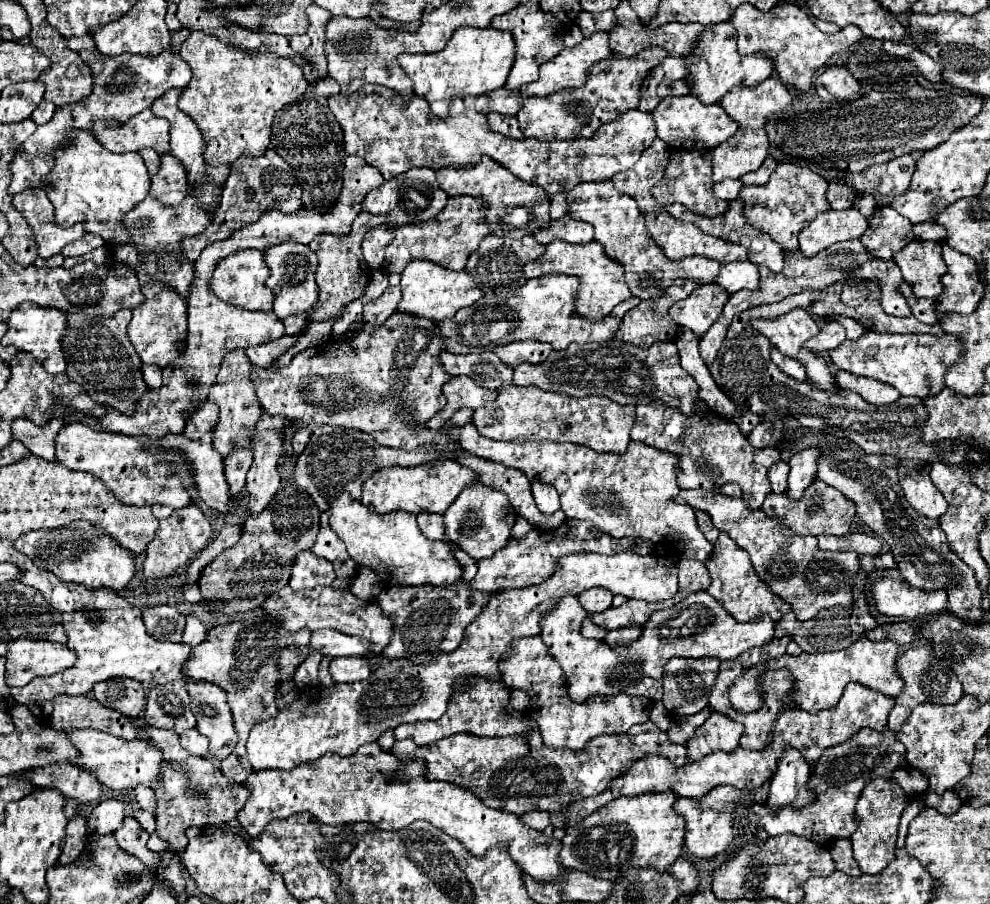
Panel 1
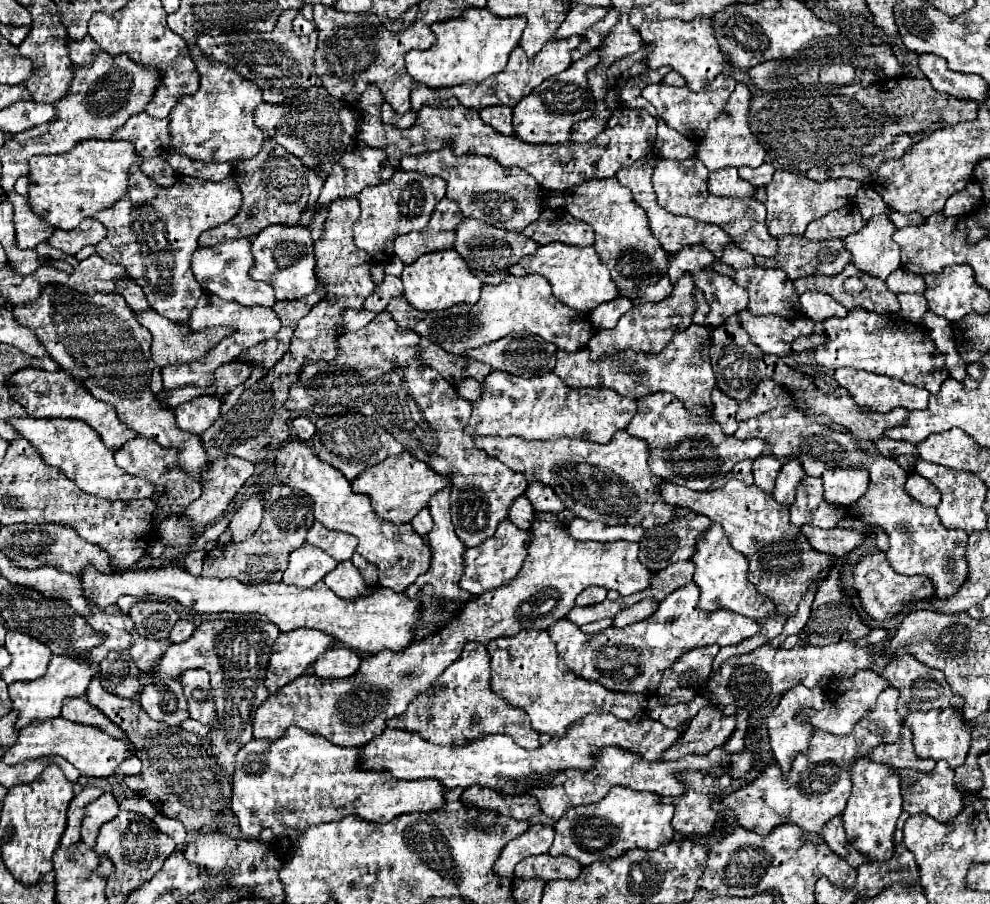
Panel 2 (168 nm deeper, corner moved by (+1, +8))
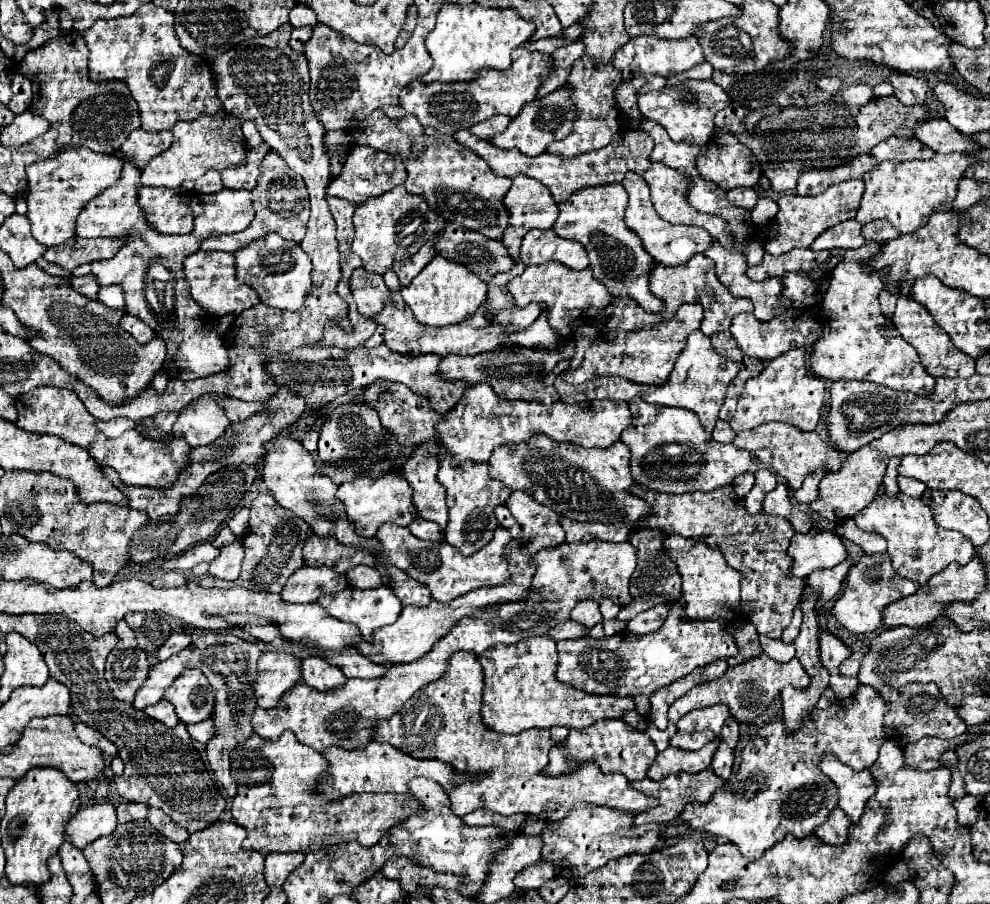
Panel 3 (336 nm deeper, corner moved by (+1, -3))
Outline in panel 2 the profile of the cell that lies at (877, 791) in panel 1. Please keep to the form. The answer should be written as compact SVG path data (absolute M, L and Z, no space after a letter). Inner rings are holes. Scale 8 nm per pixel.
M856 758L850 768L852 776L852 794L848 798L846 810L842 814L848 842L868 856L870 862L884 862L894 854L894 830L896 820L902 812L902 794L900 778L894 774L892 766L874 764L870 758Z

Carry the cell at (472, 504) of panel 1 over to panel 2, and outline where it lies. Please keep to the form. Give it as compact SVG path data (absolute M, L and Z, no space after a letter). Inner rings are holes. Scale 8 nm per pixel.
M384 310L380 312L368 326L346 332L338 338L340 344L340 354L336 358L336 370L334 374L326 374L324 368L320 368L324 362L308 362L304 366L304 372L296 384L290 388L290 396L286 400L286 408L292 412L314 412L316 416L326 416L326 414L340 414L346 410L360 412L372 420L376 420L382 428L386 428L394 438L416 458L432 466L434 472L438 474L450 474L452 480L452 492L450 492L450 510L452 510L452 522L458 538L466 546L478 546L486 538L492 538L496 532L498 522L508 518L508 506L524 494L528 480L518 474L508 470L502 462L496 458L488 456L484 450L476 448L472 438L464 434L464 428L468 424L472 404L466 402L464 398L458 396L454 386L446 382L436 370L424 366L418 360L418 342L420 336L410 330L402 330L396 326L396 322L390 318L390 314ZM302 384L302 400L300 396L296 398L296 390Z

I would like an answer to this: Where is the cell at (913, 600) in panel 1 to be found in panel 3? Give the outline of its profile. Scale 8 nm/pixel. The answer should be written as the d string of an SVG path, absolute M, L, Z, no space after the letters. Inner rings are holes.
M864 555L848 573L846 577L846 589L842 597L834 603L834 617L840 625L844 625L852 633L872 633L882 627L882 611L894 603L900 601L920 589L918 583L906 581L898 577L890 565L888 555Z

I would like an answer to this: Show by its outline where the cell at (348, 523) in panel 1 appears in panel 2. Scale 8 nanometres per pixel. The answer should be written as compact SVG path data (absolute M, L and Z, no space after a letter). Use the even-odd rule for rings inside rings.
M292 440L280 446L274 458L274 472L282 484L304 490L312 498L314 518L322 522L328 530L346 532L360 540L356 552L362 554L368 562L378 566L380 586L404 594L406 588L414 584L416 578L430 568L430 548L426 548L426 542L412 530L412 526L380 520L372 510L370 498L354 494L346 476L334 470L334 466L322 462L316 456L316 452L308 448L304 442Z

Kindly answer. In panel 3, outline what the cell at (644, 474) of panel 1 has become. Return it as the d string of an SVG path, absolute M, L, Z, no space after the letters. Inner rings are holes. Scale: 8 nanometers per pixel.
M534 437L534 441L522 445L500 445L492 451L490 459L490 477L502 481L512 491L524 491L534 495L540 487L546 489L546 505L554 509L562 517L570 517L574 521L590 521L590 523L604 523L616 527L628 527L630 531L642 527L648 521L652 509L642 497L634 497L630 487L636 485L636 479L630 471L630 449L618 441L608 449L584 449L570 443L556 443L550 437Z

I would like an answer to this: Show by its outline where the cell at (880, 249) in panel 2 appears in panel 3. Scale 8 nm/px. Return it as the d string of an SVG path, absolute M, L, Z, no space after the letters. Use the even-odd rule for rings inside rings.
M866 241L862 249L848 249L844 259L834 267L822 301L822 309L826 309L826 317L820 321L822 337L818 343L814 343L810 367L818 377L828 381L864 379L896 391L912 391L928 397L934 391L936 379L922 369L916 349L904 341L892 319L878 313L878 293L886 287L888 271L870 271L866 263L870 257L874 257L874 253L878 253L878 249L882 249L882 245L884 243Z

